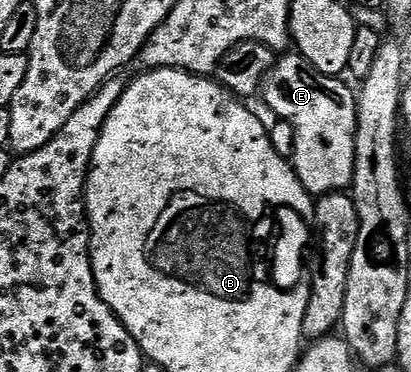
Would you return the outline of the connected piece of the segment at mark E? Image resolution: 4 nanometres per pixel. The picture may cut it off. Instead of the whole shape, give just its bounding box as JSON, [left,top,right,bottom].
[260,55,357,195]

